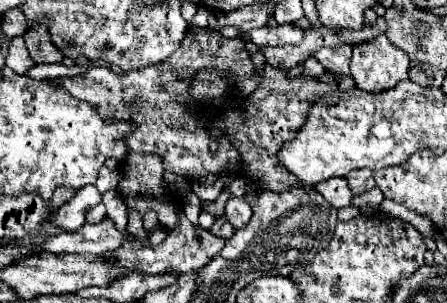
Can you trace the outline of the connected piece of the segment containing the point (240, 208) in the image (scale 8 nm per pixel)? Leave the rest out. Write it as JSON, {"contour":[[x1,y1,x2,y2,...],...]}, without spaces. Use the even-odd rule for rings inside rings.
{"contour":[[232,197,232,199,228,199,228,203,226,203,224,217,228,217,228,221,230,221,230,225,232,225,234,229,242,229,242,227,250,221,252,209,250,209,250,205,246,203,246,199,236,199,236,197]]}

